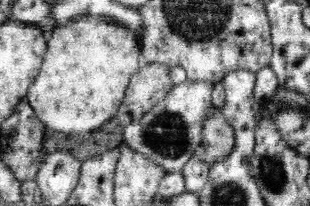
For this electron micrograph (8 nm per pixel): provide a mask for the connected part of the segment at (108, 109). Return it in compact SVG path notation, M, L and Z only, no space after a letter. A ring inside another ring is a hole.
M85 16L58 25L47 35L47 50L42 63L42 71L37 75L26 99L34 109L34 114L45 128L61 133L85 133L101 127L115 117L123 101L131 77L140 69L140 38L133 30L123 27L115 18Z

